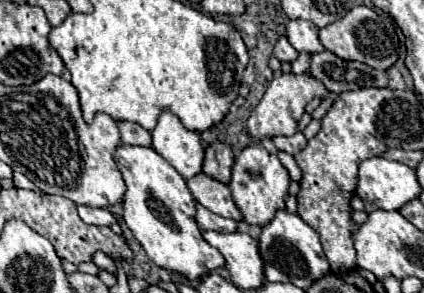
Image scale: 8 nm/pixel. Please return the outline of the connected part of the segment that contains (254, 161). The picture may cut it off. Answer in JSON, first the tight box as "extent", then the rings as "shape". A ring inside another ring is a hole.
{"extent":[228,144,290,226],"shape":[[[250,144],[236,156],[228,188],[232,192],[238,210],[242,212],[244,222],[254,226],[266,226],[274,218],[274,212],[278,208],[284,208],[288,184],[290,184],[288,170],[280,164],[278,156],[270,152],[264,144]]]}

